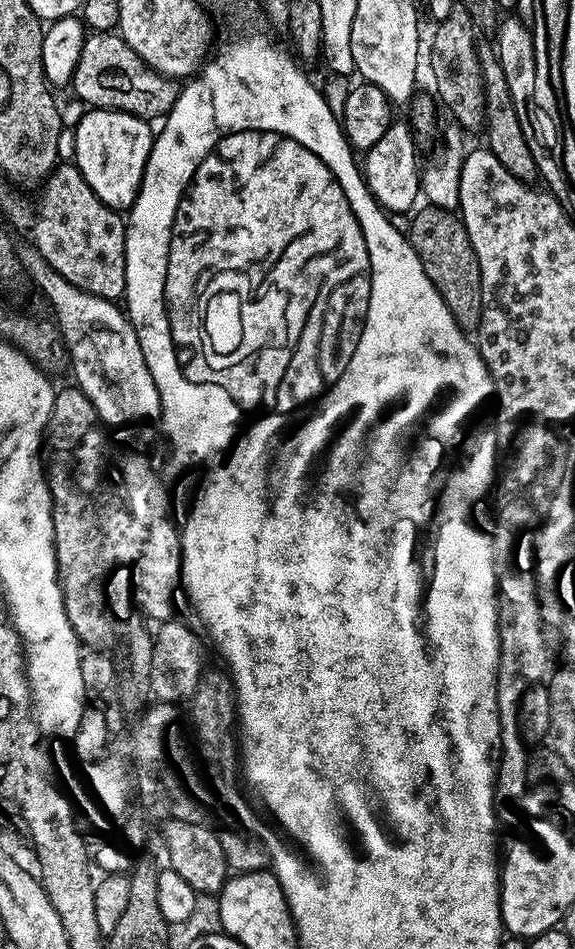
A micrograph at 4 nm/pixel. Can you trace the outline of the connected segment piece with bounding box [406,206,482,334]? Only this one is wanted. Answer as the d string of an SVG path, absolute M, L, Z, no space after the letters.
M424 206L406 228L406 235L414 254L418 254L418 262L422 262L422 270L426 270L426 278L430 278L432 291L446 302L448 315L458 322L462 331L475 333L482 318L482 274L463 220L447 208Z

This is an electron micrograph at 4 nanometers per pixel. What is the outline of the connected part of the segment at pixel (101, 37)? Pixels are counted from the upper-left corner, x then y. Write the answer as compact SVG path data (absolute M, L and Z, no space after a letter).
M92 32L85 35L82 54L78 54L78 66L74 66L74 74L70 88L89 109L109 108L115 112L129 112L135 116L153 118L167 117L168 111L180 97L181 85L171 76L163 76L155 72L128 43L116 32Z

